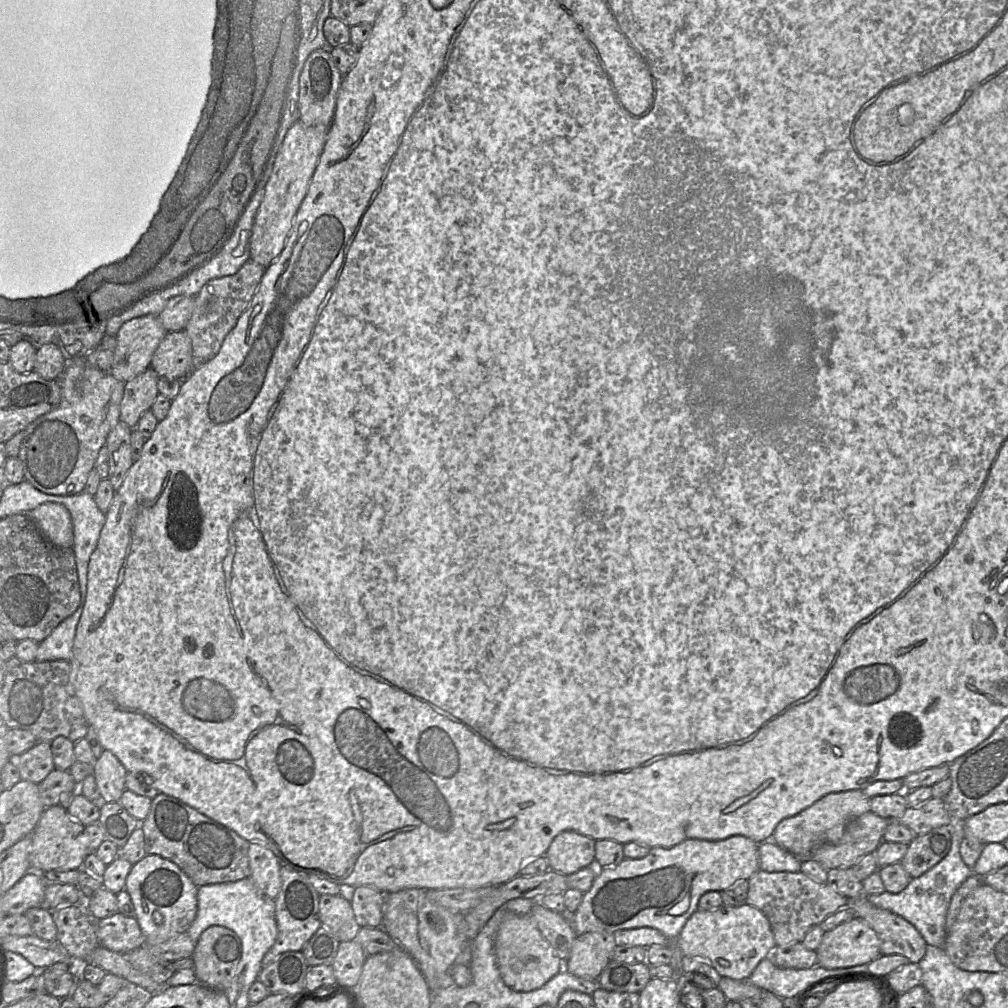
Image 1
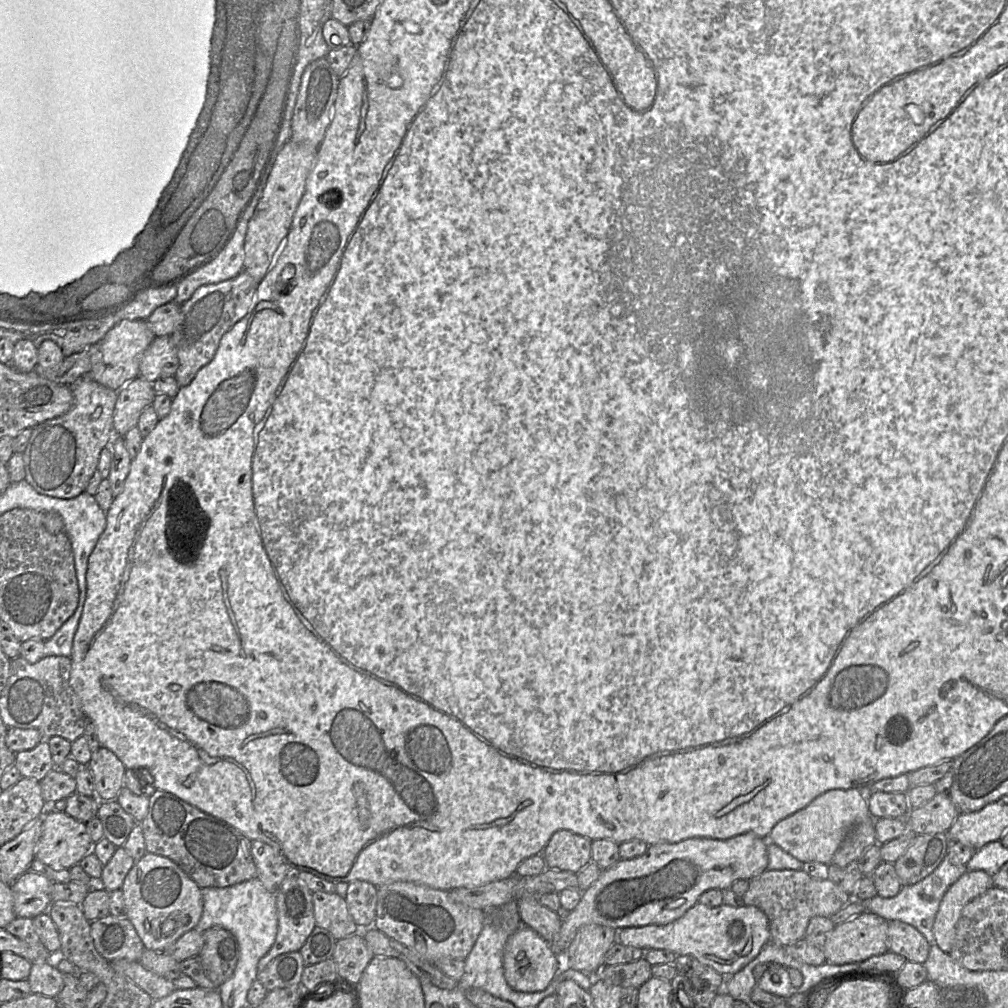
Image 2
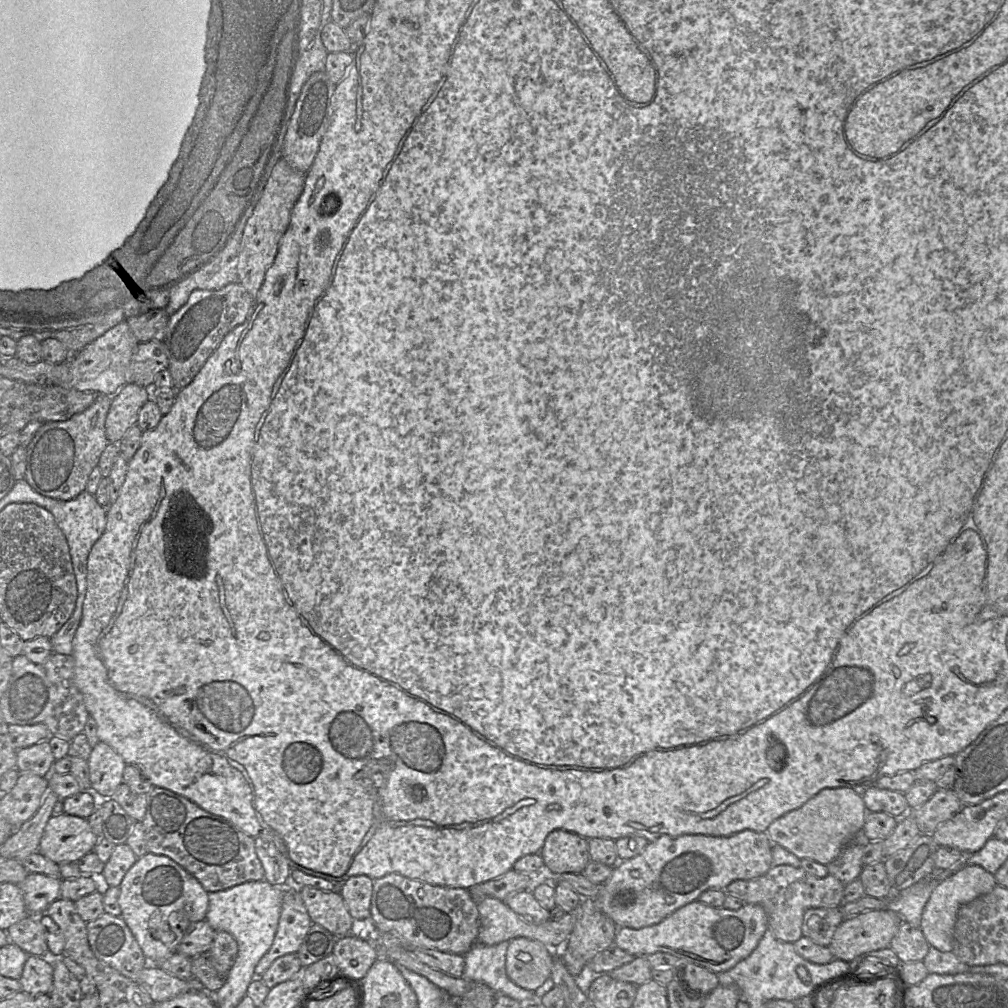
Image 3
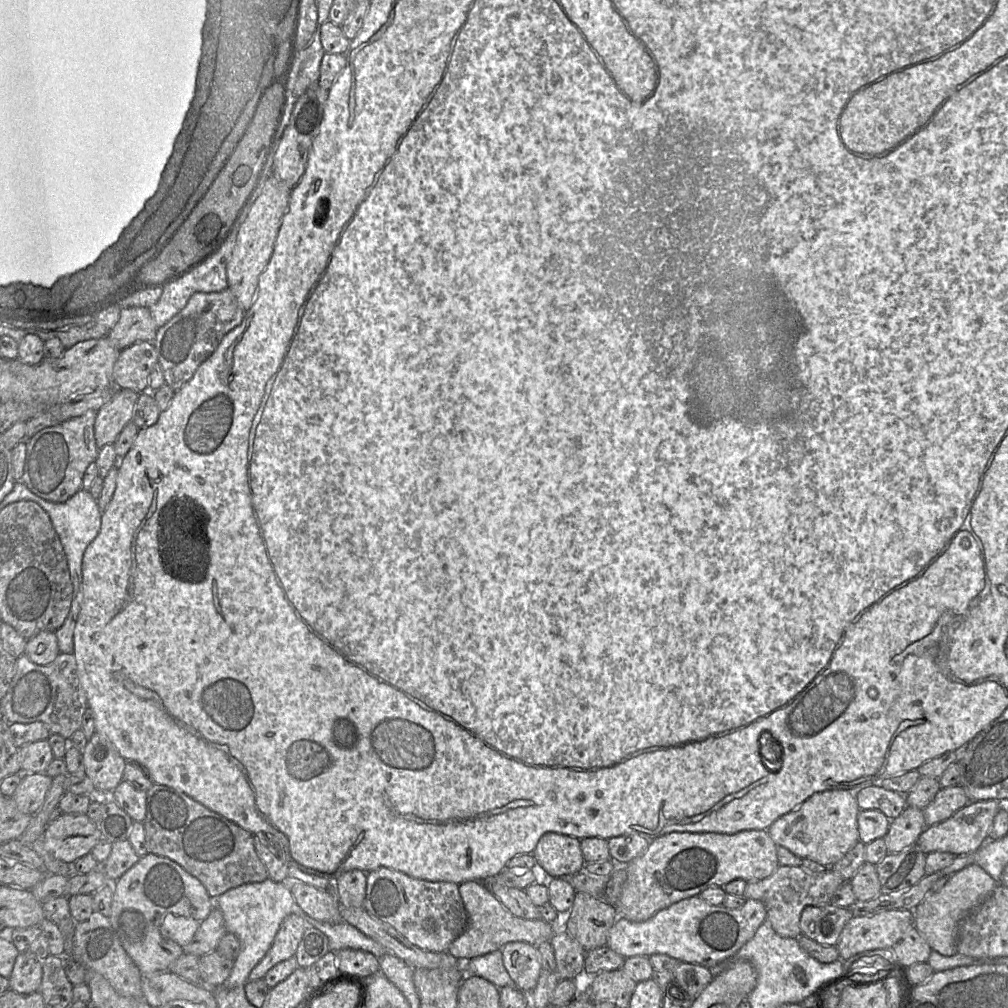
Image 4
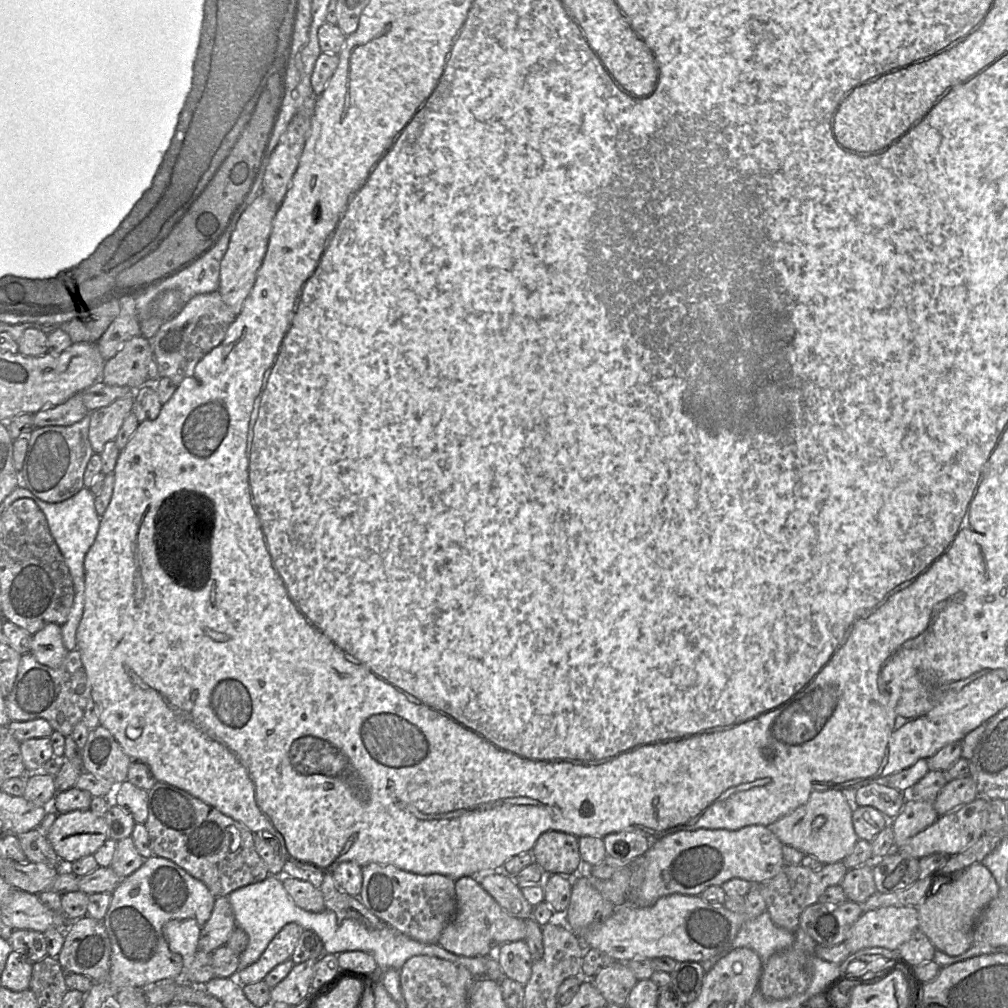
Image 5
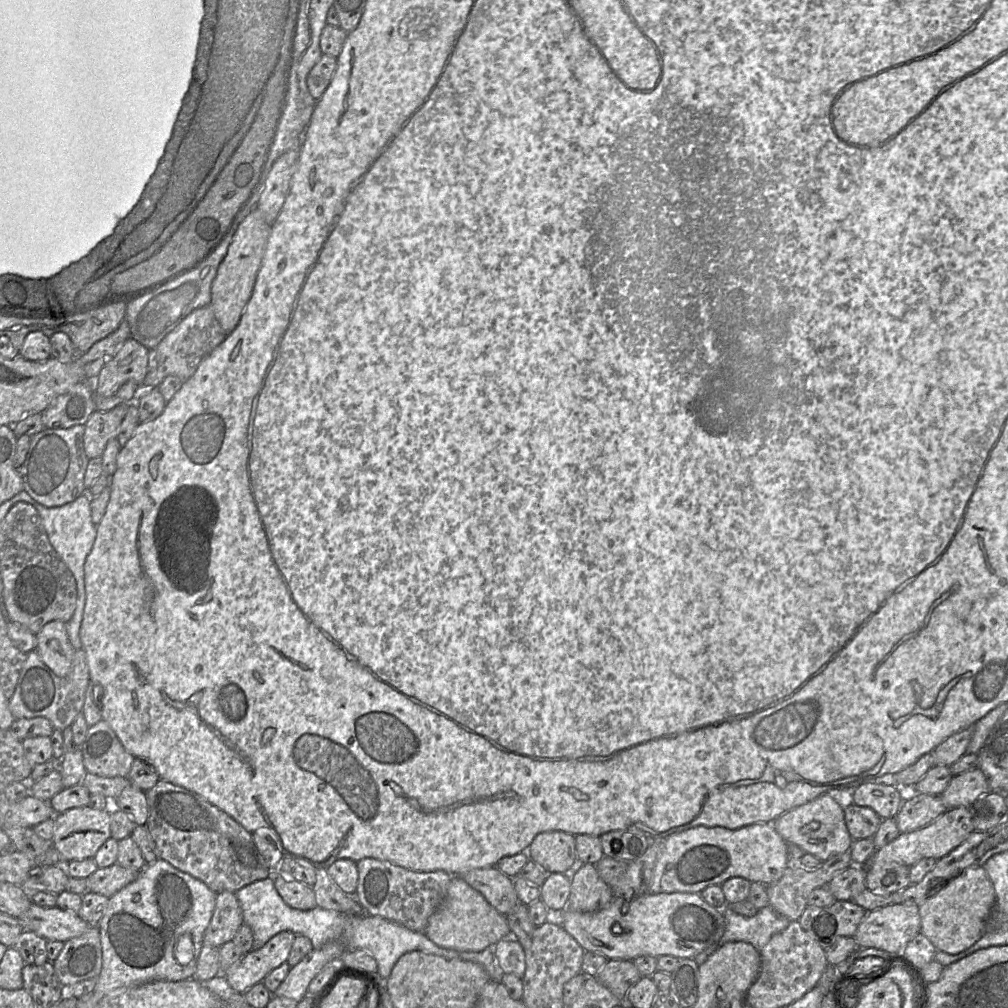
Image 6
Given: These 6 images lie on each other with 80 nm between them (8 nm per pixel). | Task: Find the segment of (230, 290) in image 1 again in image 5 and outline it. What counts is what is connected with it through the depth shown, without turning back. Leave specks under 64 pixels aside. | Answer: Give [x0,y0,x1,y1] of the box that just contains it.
[150,291,236,386]

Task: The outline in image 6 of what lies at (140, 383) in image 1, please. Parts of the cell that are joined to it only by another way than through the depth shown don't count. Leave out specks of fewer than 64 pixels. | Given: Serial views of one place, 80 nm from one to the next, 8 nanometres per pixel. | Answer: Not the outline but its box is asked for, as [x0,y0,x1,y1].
[84,404,129,459]

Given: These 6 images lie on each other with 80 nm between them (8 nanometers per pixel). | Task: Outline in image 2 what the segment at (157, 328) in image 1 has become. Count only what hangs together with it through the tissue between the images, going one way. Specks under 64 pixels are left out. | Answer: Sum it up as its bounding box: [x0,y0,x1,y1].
[87,320,155,390]

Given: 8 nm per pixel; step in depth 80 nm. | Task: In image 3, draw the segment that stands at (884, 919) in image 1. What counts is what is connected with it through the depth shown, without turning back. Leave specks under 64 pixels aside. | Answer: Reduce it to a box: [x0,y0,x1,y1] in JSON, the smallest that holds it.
[890,922,930,963]

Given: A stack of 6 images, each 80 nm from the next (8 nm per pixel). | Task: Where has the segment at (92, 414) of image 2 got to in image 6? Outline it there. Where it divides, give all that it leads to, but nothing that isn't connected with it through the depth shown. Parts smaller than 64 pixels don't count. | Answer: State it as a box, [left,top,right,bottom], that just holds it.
[19,425,89,507]

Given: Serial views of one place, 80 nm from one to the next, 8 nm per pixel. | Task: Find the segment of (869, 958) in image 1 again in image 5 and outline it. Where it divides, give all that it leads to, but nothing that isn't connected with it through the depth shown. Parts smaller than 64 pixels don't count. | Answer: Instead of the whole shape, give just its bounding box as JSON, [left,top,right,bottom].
[844,907,918,953]

